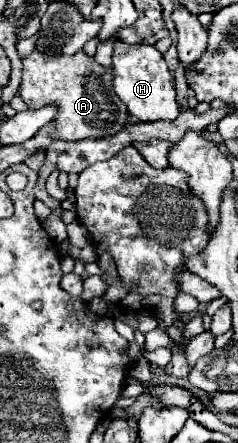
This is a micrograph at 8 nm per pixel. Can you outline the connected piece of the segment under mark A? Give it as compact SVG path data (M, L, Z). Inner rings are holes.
M34 50L26 58L22 58L22 82L20 82L20 98L30 108L40 108L44 104L56 104L58 116L56 122L56 138L60 140L80 140L90 136L108 136L110 132L118 132L128 122L128 110L116 98L112 90L112 68L104 68L94 62L84 50L74 56L60 54L44 54Z

